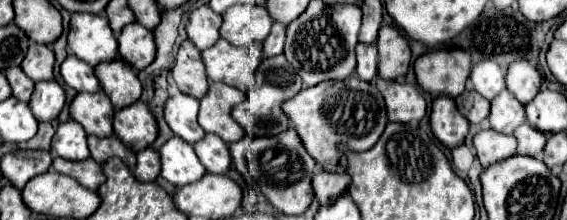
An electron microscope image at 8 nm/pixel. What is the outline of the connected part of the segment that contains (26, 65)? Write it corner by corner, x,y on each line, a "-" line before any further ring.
31,43
27,55
21,63
21,69
35,83
49,81
49,79
53,79
53,63
55,63
55,55
47,45

